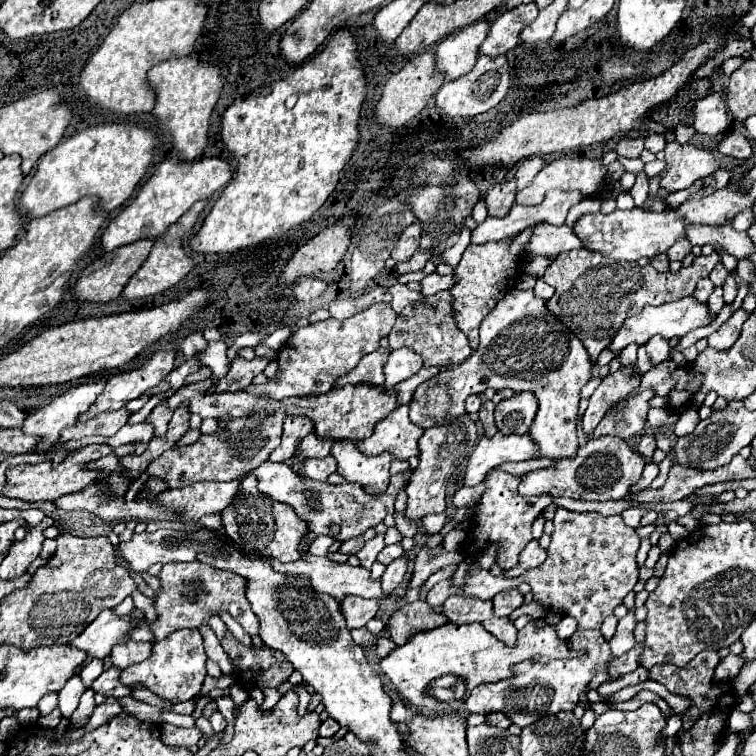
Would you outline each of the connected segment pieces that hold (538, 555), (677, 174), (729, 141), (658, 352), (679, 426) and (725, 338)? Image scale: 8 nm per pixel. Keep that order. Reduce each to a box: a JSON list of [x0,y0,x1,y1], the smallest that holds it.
[[504,541,546,577],[660,143,718,191],[718,133,752,159],[646,339,670,363],[674,407,700,437],[708,309,750,351]]

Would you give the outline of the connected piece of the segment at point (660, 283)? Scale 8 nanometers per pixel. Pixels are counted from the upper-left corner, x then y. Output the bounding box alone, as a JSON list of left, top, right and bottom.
[542,249,720,363]

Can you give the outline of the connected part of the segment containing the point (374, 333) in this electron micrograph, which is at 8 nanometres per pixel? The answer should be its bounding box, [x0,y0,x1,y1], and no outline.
[244,303,396,399]

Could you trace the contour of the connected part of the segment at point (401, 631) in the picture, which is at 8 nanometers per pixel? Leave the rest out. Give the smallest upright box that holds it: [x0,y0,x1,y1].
[388,601,448,645]

